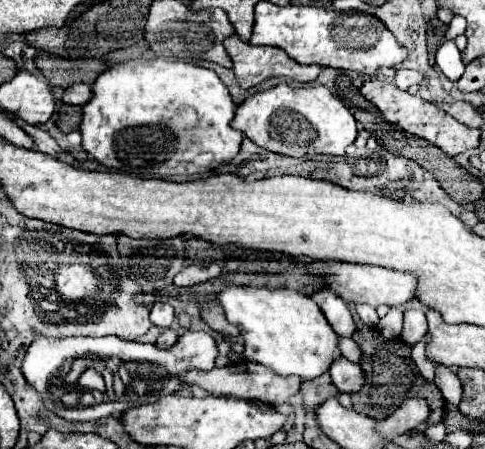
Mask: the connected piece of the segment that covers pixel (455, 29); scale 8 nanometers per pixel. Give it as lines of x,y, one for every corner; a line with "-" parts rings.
455,16
453,20
451,20
451,24
449,24
449,28
447,28
447,40
453,40
453,38
457,38
459,34
465,34
465,28
467,28
467,22
465,22
465,18
459,18
459,16

